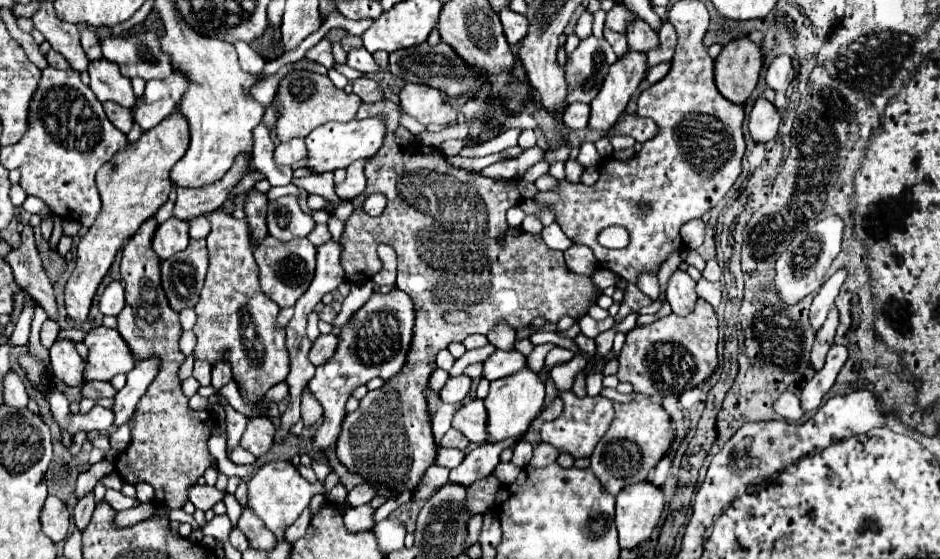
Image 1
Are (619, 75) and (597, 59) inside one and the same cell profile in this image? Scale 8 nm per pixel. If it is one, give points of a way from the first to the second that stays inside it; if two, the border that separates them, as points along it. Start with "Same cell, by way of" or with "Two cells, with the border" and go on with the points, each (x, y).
Two cells, with the border (590, 105), (602, 89), (602, 84), (606, 76), (608, 76), (610, 66), (619, 59)

